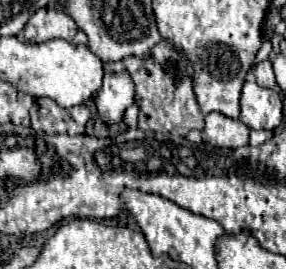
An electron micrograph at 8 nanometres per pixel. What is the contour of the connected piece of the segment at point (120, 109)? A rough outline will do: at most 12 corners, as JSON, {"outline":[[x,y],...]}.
{"outline":[[128,71],[106,73],[98,113],[114,125],[134,101]]}

